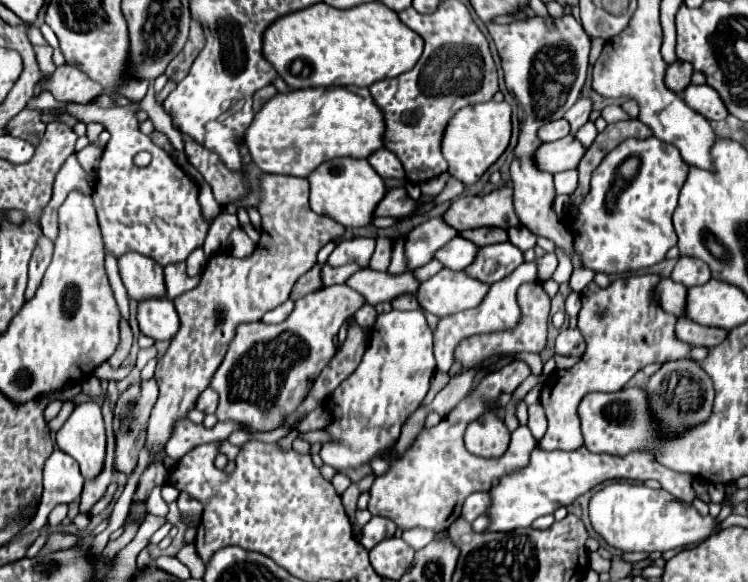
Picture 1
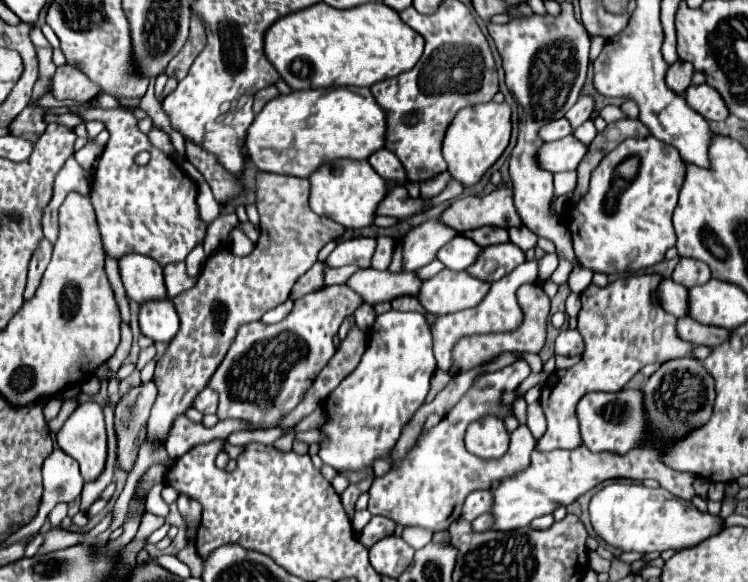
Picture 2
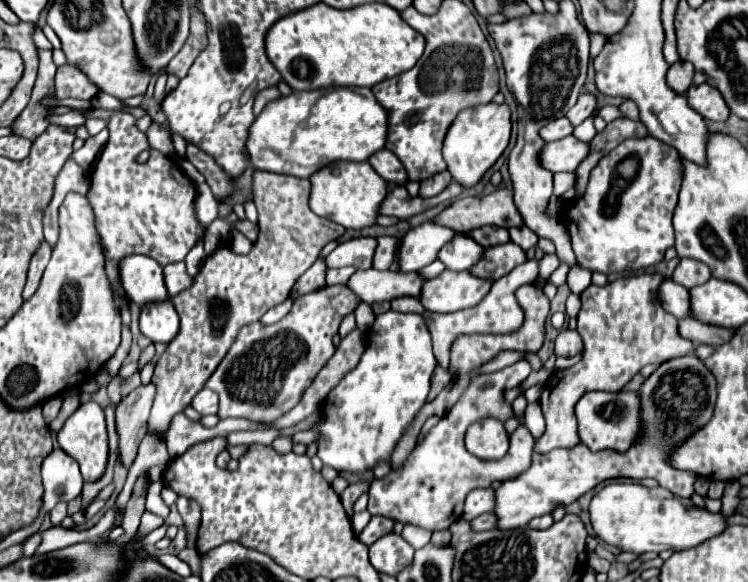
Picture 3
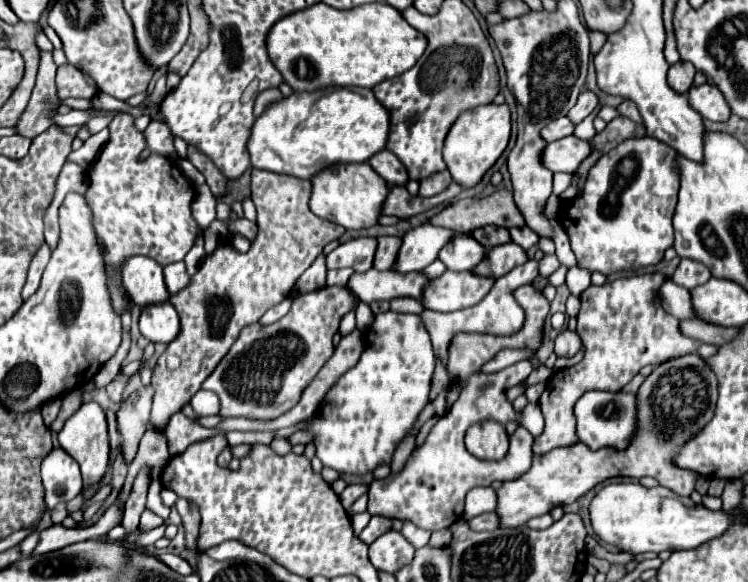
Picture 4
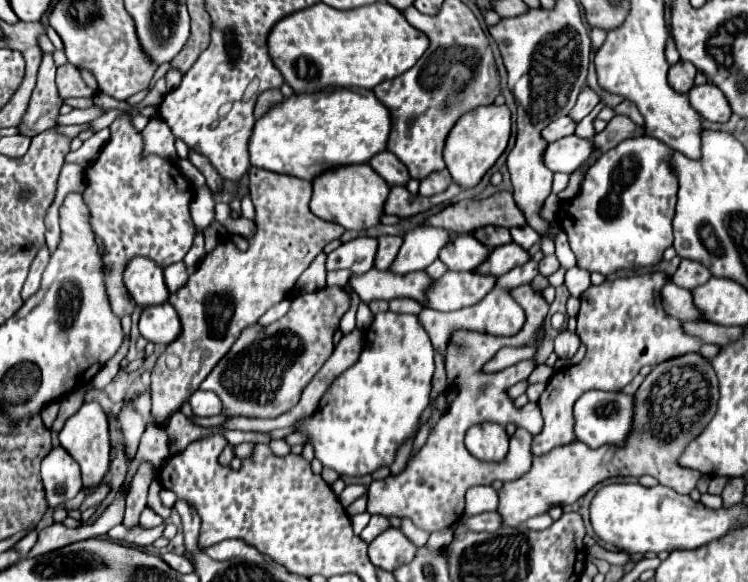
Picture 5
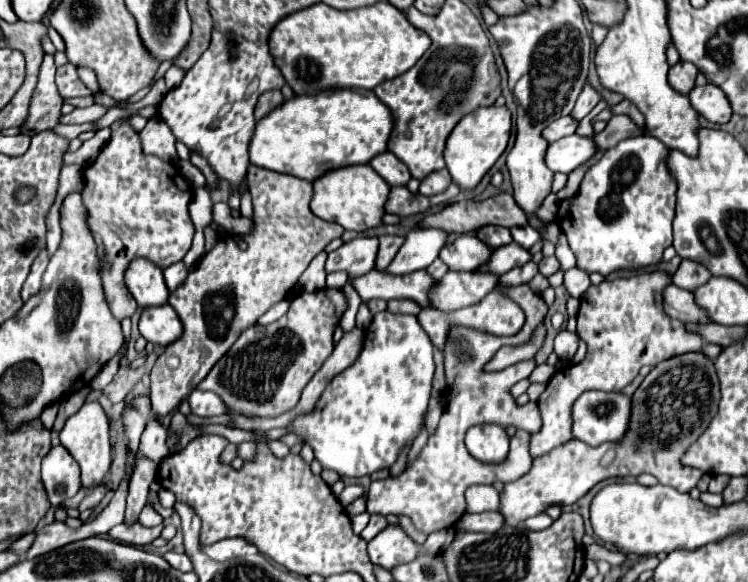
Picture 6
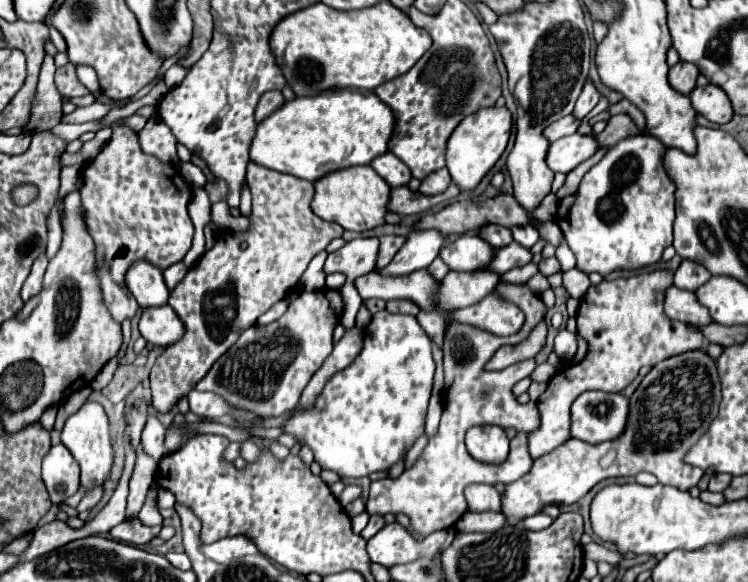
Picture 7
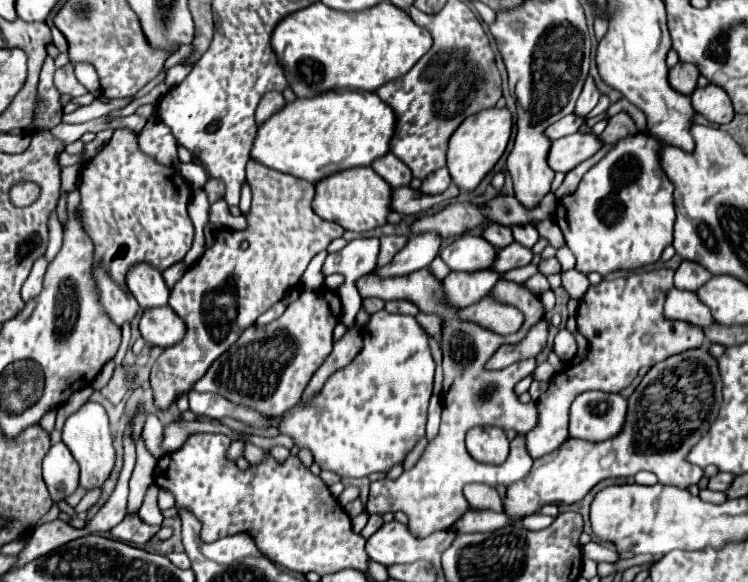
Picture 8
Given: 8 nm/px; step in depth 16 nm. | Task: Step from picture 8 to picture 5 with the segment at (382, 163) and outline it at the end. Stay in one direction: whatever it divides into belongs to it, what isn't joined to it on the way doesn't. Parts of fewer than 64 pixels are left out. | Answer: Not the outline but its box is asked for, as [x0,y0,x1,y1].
[370,152,410,186]

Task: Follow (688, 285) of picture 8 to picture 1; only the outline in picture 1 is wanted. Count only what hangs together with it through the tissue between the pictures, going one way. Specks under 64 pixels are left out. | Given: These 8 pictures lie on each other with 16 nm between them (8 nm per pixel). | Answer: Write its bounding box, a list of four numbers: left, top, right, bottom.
[672,258,710,288]

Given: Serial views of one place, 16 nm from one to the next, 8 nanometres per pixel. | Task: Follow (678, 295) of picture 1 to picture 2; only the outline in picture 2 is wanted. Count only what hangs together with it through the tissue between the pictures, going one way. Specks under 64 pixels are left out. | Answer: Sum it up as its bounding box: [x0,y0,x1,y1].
[658,278,688,318]

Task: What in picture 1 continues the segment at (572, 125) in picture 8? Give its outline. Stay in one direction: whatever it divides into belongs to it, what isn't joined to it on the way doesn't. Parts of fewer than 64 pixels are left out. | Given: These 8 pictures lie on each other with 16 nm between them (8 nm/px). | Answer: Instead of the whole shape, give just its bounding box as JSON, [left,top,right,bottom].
[538,118,570,142]

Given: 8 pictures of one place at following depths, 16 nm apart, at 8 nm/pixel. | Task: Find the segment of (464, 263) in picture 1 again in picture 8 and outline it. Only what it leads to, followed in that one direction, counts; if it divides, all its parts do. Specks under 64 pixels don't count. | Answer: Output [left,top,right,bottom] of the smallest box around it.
[440,234,496,270]

